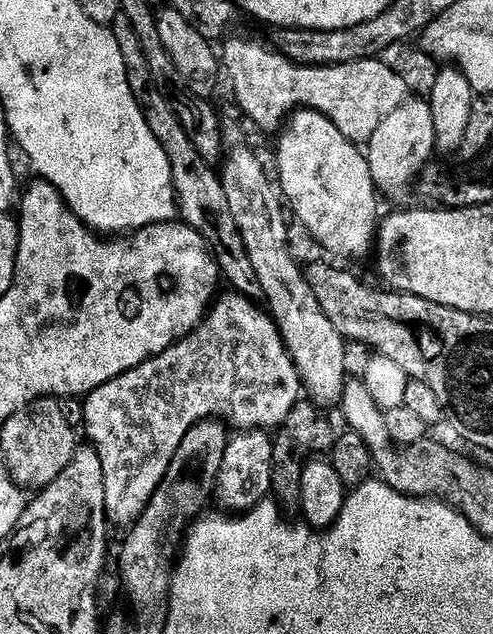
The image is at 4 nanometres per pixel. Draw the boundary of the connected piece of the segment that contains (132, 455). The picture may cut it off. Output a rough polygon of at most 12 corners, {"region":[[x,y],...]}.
{"region":[[221,293],[83,399],[104,513],[131,528],[205,418],[301,401],[271,313]]}

